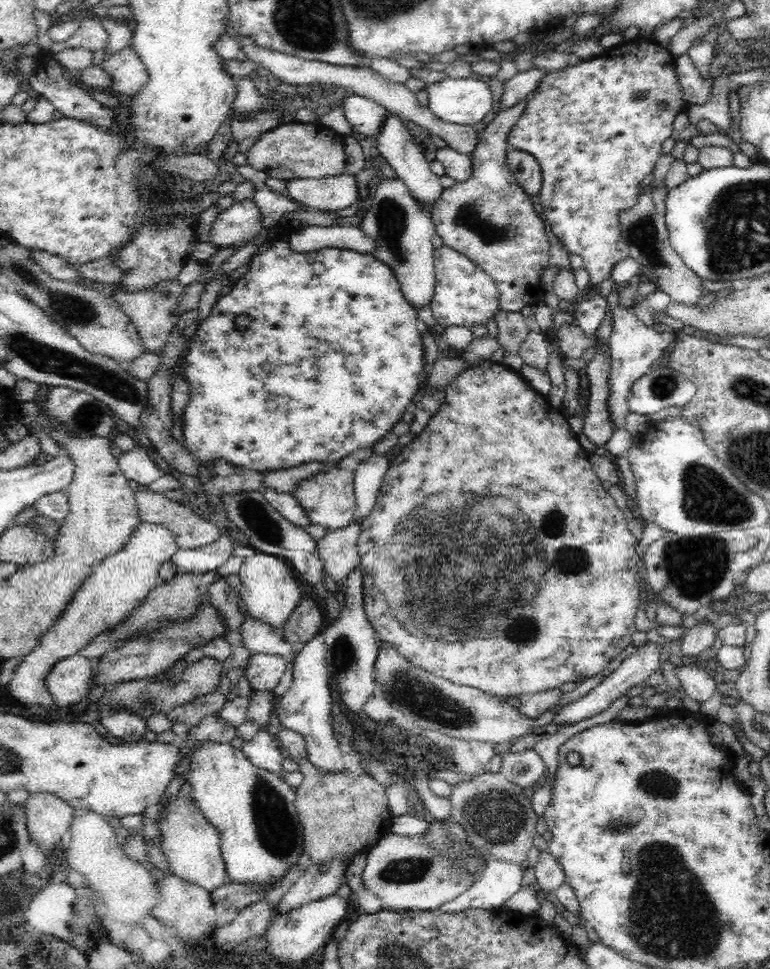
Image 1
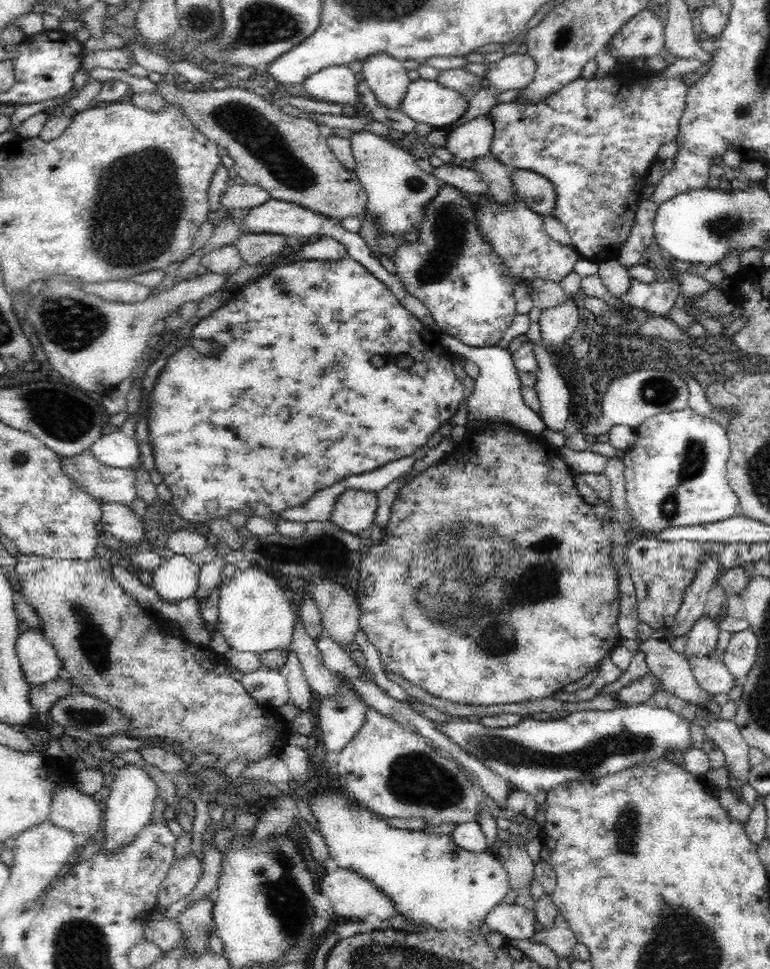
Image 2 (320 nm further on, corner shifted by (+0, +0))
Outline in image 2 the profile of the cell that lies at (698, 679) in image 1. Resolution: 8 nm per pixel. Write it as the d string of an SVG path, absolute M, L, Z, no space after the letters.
M718 719L706 726L705 733L723 752L729 774L740 781L742 788L748 780L751 767L748 765L748 743L740 734L737 724L733 720Z

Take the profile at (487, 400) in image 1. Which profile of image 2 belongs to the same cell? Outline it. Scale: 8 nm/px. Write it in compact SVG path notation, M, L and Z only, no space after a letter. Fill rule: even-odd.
M510 426L492 427L488 428L488 430L484 430L484 432L470 434L470 436L468 436L468 438L466 438L466 440L464 440L464 442L462 442L462 444L460 444L460 446L458 446L458 448L456 448L448 458L444 458L437 463L436 466L428 468L428 472L416 476L416 478L412 480L412 484L408 484L408 486L402 488L402 492L399 493L397 499L394 501L387 527L382 530L384 539L377 546L371 545L364 550L364 558L362 558L359 568L359 591L356 596L359 601L359 609L361 610L359 625L367 636L367 639L374 644L375 648L378 650L382 664L385 668L390 670L392 673L399 674L404 678L404 680L408 680L410 684L420 687L422 690L430 693L433 697L443 698L444 700L449 700L454 704L468 704L468 706L470 706L470 704L472 704L472 706L520 704L520 702L530 702L530 700L536 700L536 698L552 698L561 688L569 684L574 684L574 682L584 678L584 676L586 676L586 674L588 674L588 672L593 668L596 668L598 663L607 656L608 652L610 652L612 648L614 648L614 644L619 643L620 641L620 633L618 633L618 625L616 625L616 614L618 614L619 607L618 584L616 583L616 572L612 567L610 559L612 548L610 547L611 540L609 539L608 525L605 521L598 520L594 513L592 513L590 504L584 501L582 495L580 495L578 490L576 490L573 480L574 475L569 470L569 467L564 463L564 461L562 461L562 459L558 458L557 452L544 442L544 438L532 438L532 436L528 436L528 434L525 436L525 434L513 430ZM488 578L496 580L496 582L492 584L492 586L494 586L494 588L492 588L492 590L494 590L494 592L492 592L494 596L484 596L484 580L488 580ZM506 598L514 598L514 600L518 600L518 602L510 608L510 616L508 616L508 618L510 618L508 622L512 622L512 638L514 638L514 646L508 648L504 654L492 654L490 650L484 650L482 646L478 646L476 636L470 636L470 634L468 634L470 628L466 628L466 630L462 632L462 624L470 622L470 614L482 614L482 612L494 612L494 610L498 610L498 612L494 612L494 614L502 614L502 600L506 600Z

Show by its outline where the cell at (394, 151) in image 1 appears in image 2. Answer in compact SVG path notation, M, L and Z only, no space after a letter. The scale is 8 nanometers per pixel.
M385 52L372 55L363 63L363 78L382 106L398 108L411 81L408 79L409 70L403 66L404 62Z

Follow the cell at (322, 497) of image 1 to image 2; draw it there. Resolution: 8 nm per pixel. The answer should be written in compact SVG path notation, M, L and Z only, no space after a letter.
M349 489L334 503L331 521L356 536L367 534L375 524L377 494Z

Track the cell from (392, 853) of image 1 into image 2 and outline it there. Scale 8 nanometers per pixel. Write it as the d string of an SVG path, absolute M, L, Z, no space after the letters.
M332 868L326 872L322 881L319 883L318 893L326 897L332 905L332 911L348 922L363 921L368 916L372 915L381 920L395 917L395 906L380 890L376 889L371 882L352 871L352 869Z

